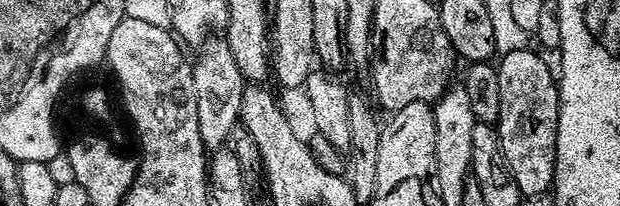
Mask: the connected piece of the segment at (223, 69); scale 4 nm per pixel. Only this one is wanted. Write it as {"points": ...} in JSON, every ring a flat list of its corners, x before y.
{"points":[[209,38,206,43,198,45,197,52,199,52,199,61,196,59,191,69,193,94,197,94,197,122,201,130,204,148,215,150,228,143,233,126,239,121,241,94,245,87,245,81,241,70,237,70,237,62,233,62,233,50,229,50,226,39]]}

